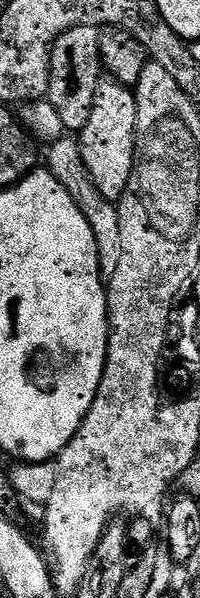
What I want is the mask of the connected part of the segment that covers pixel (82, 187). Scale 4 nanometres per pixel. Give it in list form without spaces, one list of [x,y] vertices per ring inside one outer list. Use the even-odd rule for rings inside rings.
[[[64,136],[57,142],[50,142],[47,150],[49,150],[48,170],[56,176],[59,184],[63,184],[63,188],[67,188],[67,192],[71,192],[71,200],[75,200],[75,204],[79,204],[79,212],[83,212],[83,216],[87,216],[87,224],[91,224],[91,232],[95,232],[102,279],[113,278],[119,268],[119,256],[123,252],[123,239],[119,237],[119,212],[115,203],[107,200],[107,196],[103,196],[103,192],[99,192],[91,172],[87,170],[80,141],[76,137]]]

